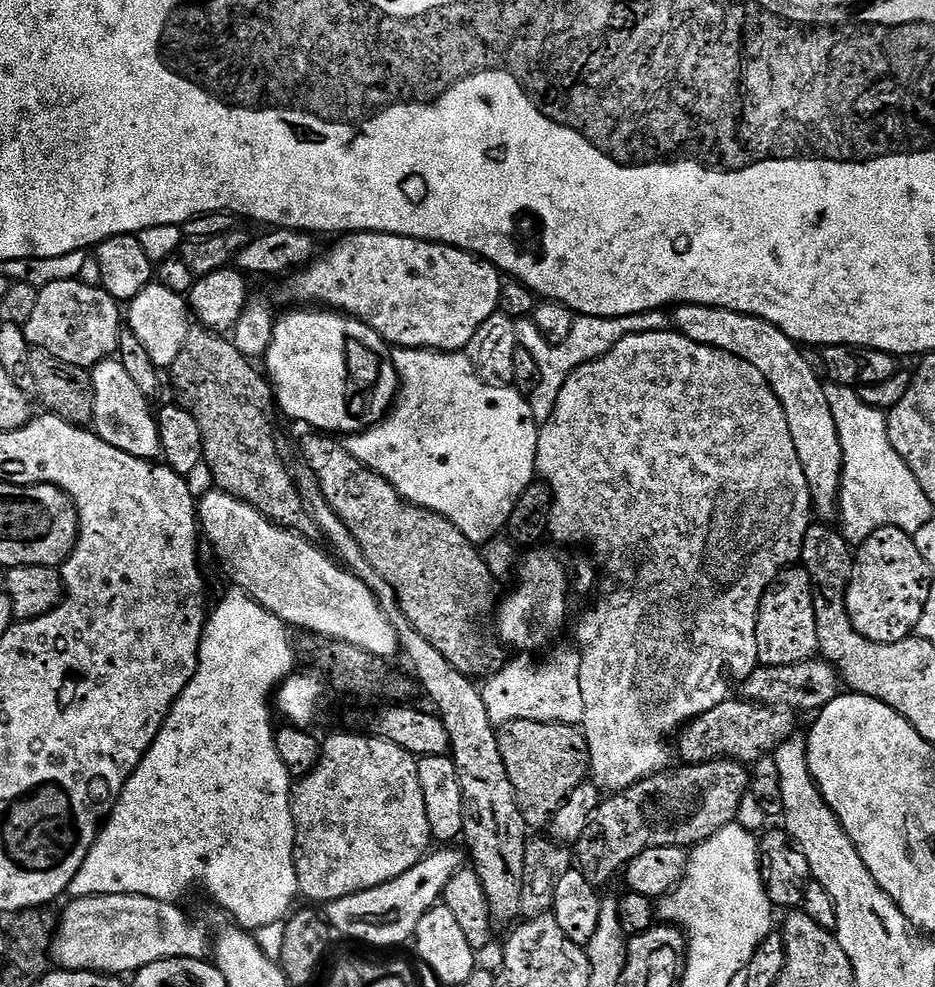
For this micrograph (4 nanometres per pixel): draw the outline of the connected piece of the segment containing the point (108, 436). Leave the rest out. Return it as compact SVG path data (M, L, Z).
M119 359L103 360L91 369L91 373L94 398L91 427L96 435L134 458L155 461L160 456L160 435L154 408L148 405L151 404L149 397L138 390L137 384L130 378L130 374L126 374Z

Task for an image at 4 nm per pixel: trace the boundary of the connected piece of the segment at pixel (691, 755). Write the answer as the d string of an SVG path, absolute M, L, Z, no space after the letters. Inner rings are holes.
M729 698L714 706L714 710L706 710L706 714L683 725L675 737L676 748L684 764L726 759L751 766L764 756L773 755L782 742L792 739L796 720L787 708L771 708L765 704L751 704L743 698Z

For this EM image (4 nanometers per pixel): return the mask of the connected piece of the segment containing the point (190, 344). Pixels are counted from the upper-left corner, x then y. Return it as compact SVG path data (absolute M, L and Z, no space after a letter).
M196 326L191 329L186 338L186 346L182 346L182 354L178 354L178 358L174 358L171 366L172 385L176 391L176 400L181 408L185 408L190 414L194 414L194 418L198 422L199 428L202 430L202 446L204 447L204 464L206 468L212 471L212 480L219 491L230 494L234 498L238 498L242 502L246 502L250 506L254 506L254 510L258 510L275 524L282 528L290 528L294 532L308 534L308 531L313 531L313 523L311 518L304 510L302 498L299 496L298 490L295 488L295 482L292 481L292 476L289 472L289 465L280 457L280 448L276 445L276 432L272 429L272 412L274 413L274 393L272 385L267 379L256 369L257 365L239 352L235 343L231 339L225 338L223 335L215 332L209 332L203 326Z

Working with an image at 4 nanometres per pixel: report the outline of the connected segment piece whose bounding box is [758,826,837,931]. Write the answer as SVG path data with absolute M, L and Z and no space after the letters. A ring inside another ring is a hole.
M777 826L773 832L766 833L764 837L761 835L758 843L760 846L762 882L773 909L796 910L802 905L803 911L806 912L808 917L813 918L818 926L822 926L823 929L828 931L835 931L837 912L833 909L832 899L820 883L810 881L812 871L806 862L806 858L796 847L796 841L788 835L783 827ZM803 900L804 904L800 904Z

